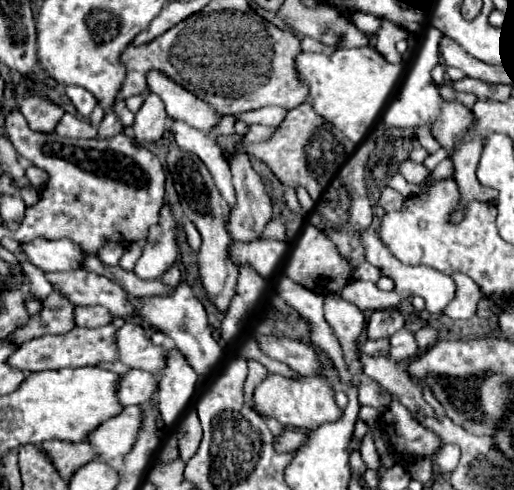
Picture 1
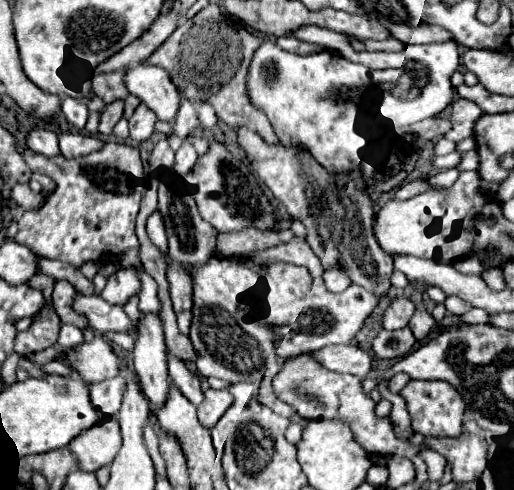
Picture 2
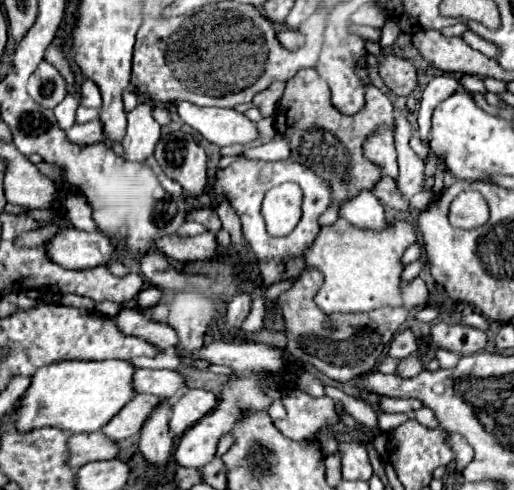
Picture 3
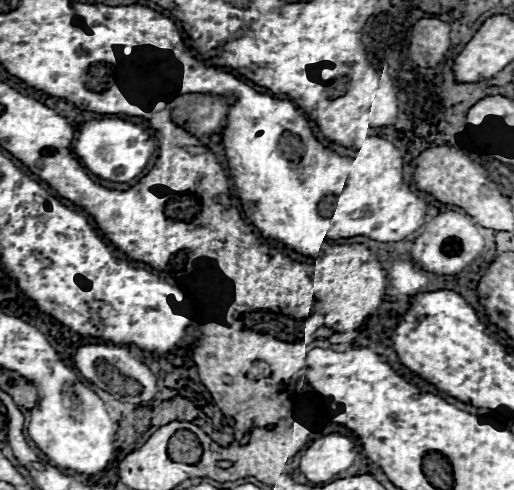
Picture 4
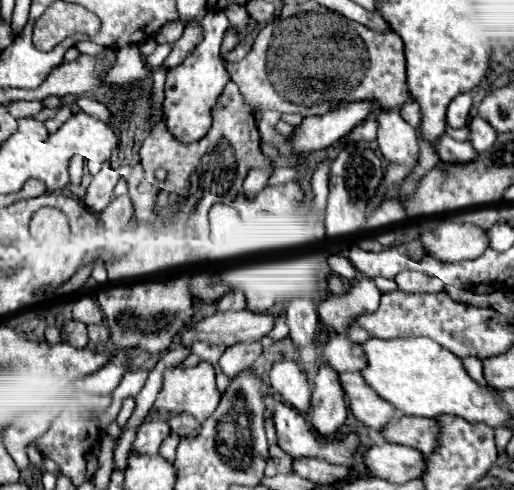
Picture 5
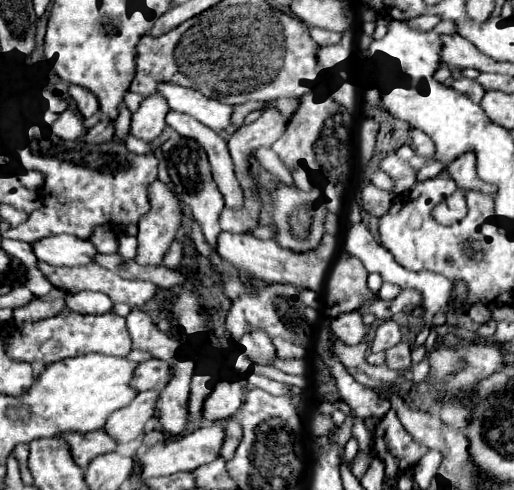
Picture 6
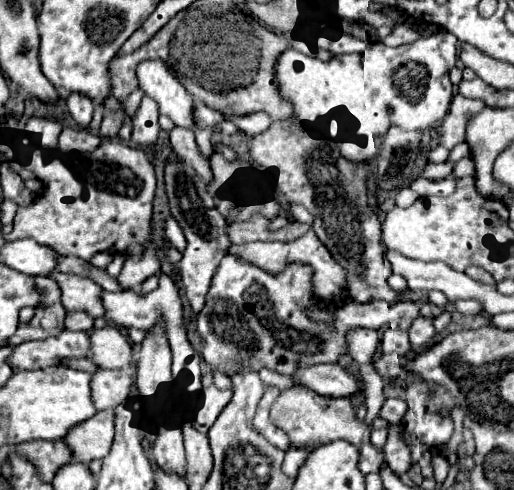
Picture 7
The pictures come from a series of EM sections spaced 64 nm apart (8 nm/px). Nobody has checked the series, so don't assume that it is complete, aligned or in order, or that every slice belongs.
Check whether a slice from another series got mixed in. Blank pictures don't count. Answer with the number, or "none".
4

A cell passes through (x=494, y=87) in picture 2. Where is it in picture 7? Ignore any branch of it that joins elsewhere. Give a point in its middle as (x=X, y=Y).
(x=500, y=74)

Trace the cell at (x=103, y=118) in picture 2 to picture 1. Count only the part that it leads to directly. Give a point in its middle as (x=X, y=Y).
(x=110, y=126)

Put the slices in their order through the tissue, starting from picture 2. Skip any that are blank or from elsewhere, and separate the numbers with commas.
2, 7, 1, 6, 5, 3

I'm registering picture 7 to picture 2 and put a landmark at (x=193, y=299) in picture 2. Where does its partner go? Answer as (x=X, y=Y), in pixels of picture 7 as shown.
(x=205, y=286)

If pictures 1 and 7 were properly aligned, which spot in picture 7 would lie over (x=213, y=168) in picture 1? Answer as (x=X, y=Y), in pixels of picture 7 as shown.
(x=205, y=176)

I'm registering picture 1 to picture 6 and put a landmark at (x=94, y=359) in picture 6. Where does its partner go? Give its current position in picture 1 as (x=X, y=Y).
(x=89, y=368)

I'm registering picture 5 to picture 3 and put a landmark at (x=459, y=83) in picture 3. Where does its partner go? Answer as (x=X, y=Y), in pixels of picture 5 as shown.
(x=79, y=102)

